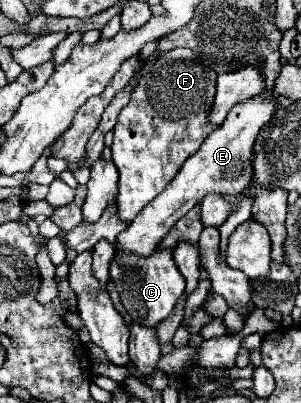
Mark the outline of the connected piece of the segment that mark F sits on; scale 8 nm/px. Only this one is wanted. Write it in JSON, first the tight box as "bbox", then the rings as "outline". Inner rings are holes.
{"bbox":[112,49,216,225],"outline":[[[172,49],[164,57],[158,57],[152,65],[152,71],[140,79],[138,87],[132,93],[130,103],[120,111],[118,123],[114,127],[114,143],[112,143],[112,163],[118,169],[118,217],[122,223],[130,225],[132,219],[158,195],[164,187],[178,175],[182,163],[192,157],[204,143],[204,139],[216,129],[216,125],[208,123],[206,117],[210,113],[212,101],[216,93],[216,71],[206,67],[198,55],[188,49]]]}

